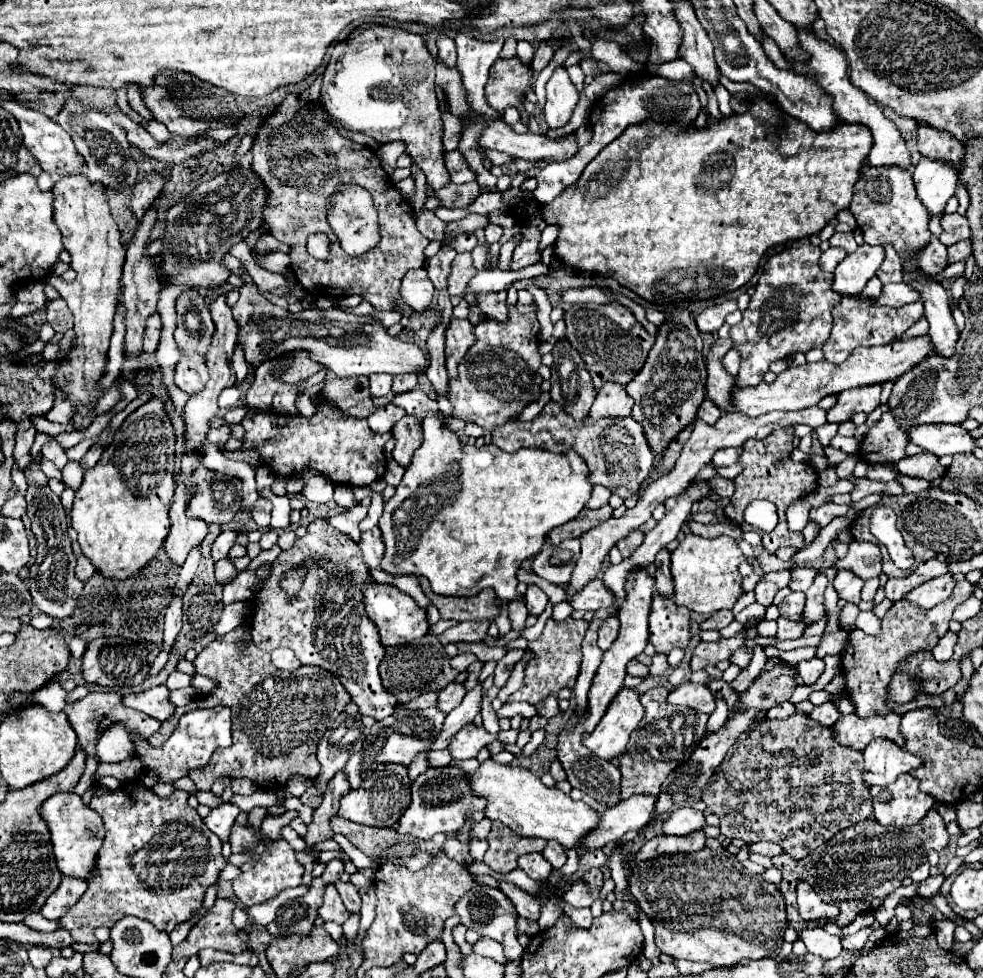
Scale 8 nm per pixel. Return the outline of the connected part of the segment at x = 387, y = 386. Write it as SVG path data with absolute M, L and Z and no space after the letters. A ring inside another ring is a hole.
M374 373L370 377L370 391L372 391L374 397L390 395L390 391L392 391L392 375L388 375L388 373Z

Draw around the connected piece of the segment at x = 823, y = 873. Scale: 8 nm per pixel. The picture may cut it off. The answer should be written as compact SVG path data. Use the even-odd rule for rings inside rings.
M930 809L926 817L914 825L914 827L902 827L902 829L892 829L892 827L882 827L878 821L868 819L862 821L850 829L844 829L842 833L836 833L822 849L816 849L808 857L796 861L788 857L786 853L772 857L774 867L782 871L782 883L780 891L784 895L786 911L788 911L788 921L800 935L808 927L818 927L818 925L806 925L806 923L796 923L797 893L796 885L798 881L808 881L814 891L822 897L822 901L828 901L840 909L838 919L834 921L838 927L850 925L858 915L862 913L872 913L880 907L880 903L902 885L902 881L922 863L928 861L928 851L942 851L950 843L950 835L944 829L944 821L938 815L936 809Z

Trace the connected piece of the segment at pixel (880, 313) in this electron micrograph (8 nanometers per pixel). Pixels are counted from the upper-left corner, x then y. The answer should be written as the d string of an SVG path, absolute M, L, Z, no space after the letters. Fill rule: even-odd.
M842 297L842 301L834 307L834 325L830 337L822 345L824 361L828 363L842 363L856 347L872 347L872 345L886 345L908 331L920 317L922 317L922 303L910 303L904 307L882 307L872 301L872 297Z

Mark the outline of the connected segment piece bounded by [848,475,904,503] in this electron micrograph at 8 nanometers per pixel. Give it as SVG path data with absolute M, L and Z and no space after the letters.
M850 475L848 481L854 483L854 491L850 493L854 503L858 503L860 499L864 499L866 495L872 495L872 493L890 493L890 495L902 495L904 493L902 487L894 481L882 483L882 481L872 481L868 477L856 477L856 475Z

